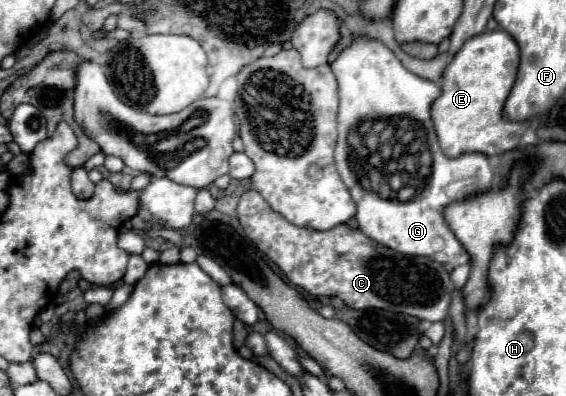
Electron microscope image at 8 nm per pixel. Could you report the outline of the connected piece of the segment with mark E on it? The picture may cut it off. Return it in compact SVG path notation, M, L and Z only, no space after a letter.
M503 29L479 33L463 43L441 75L441 95L431 103L431 119L445 155L463 153L503 155L519 145L529 123L511 123L503 119L503 103L515 83L519 65L519 47Z

